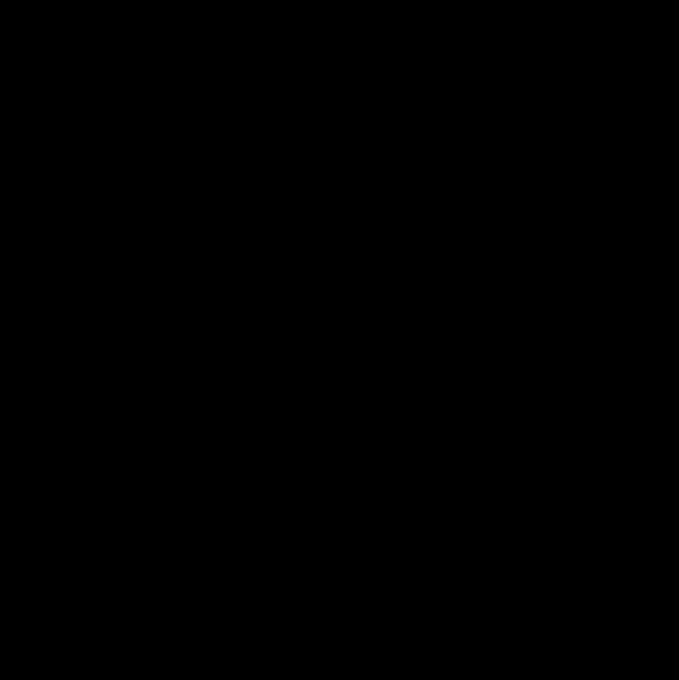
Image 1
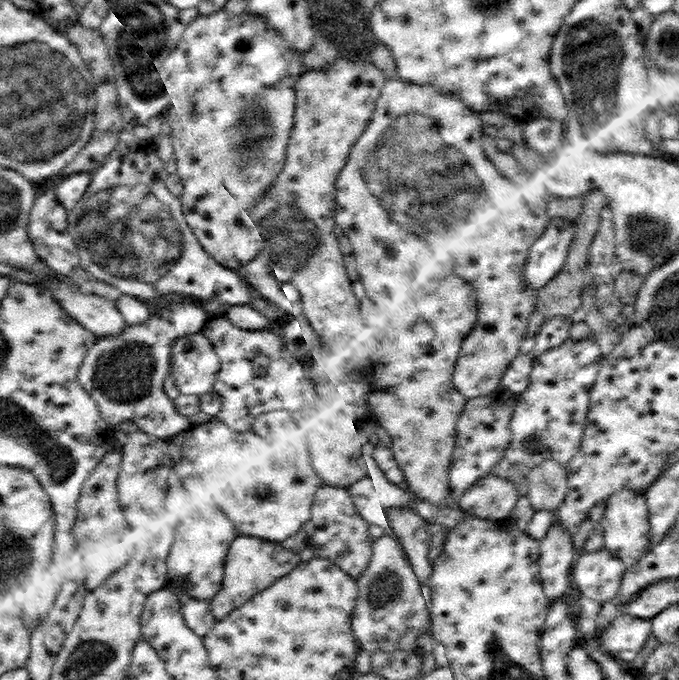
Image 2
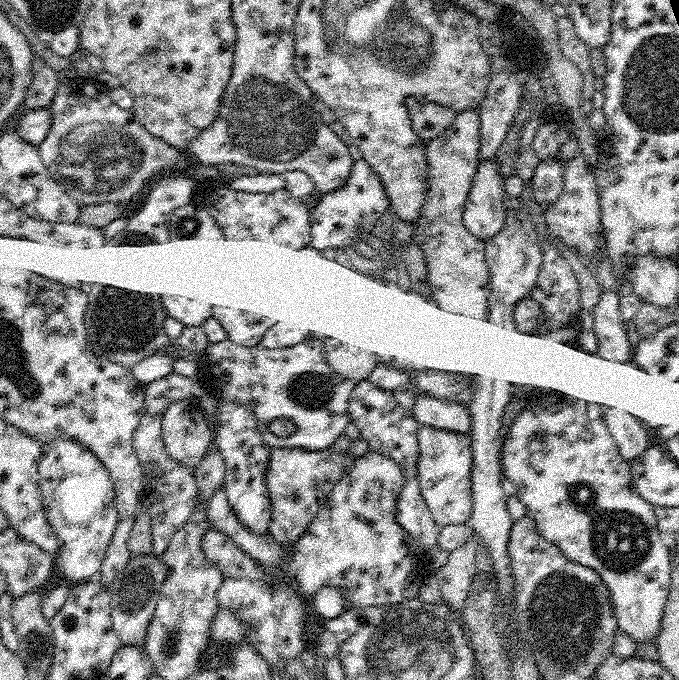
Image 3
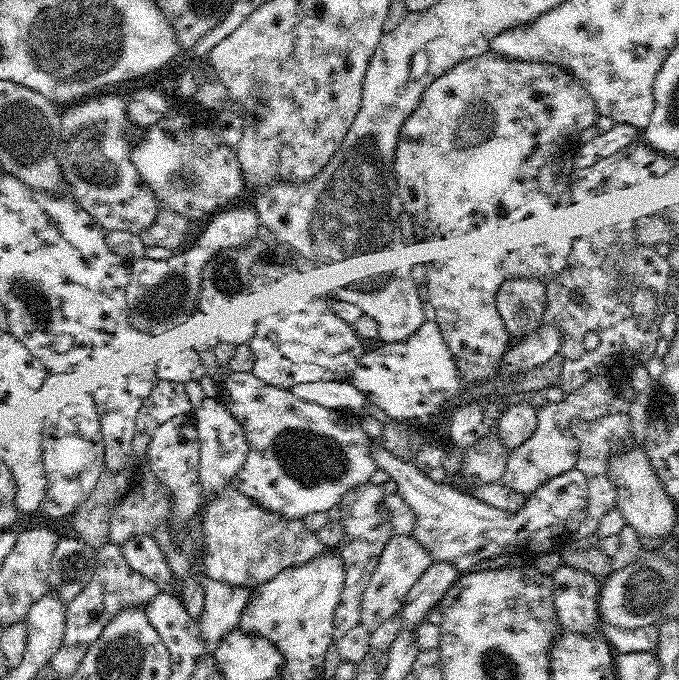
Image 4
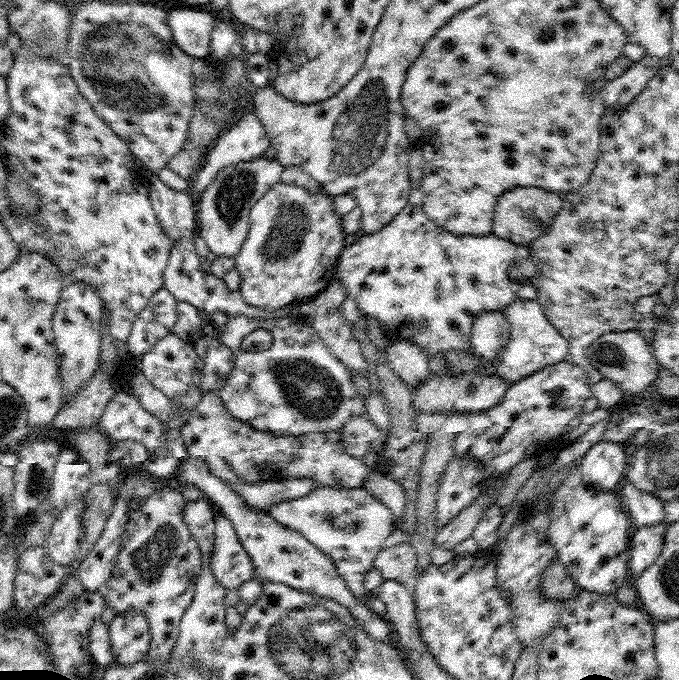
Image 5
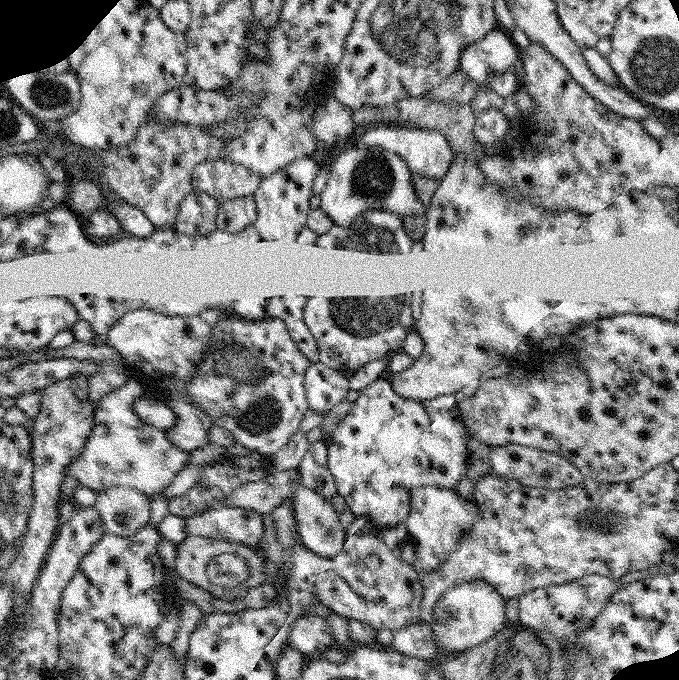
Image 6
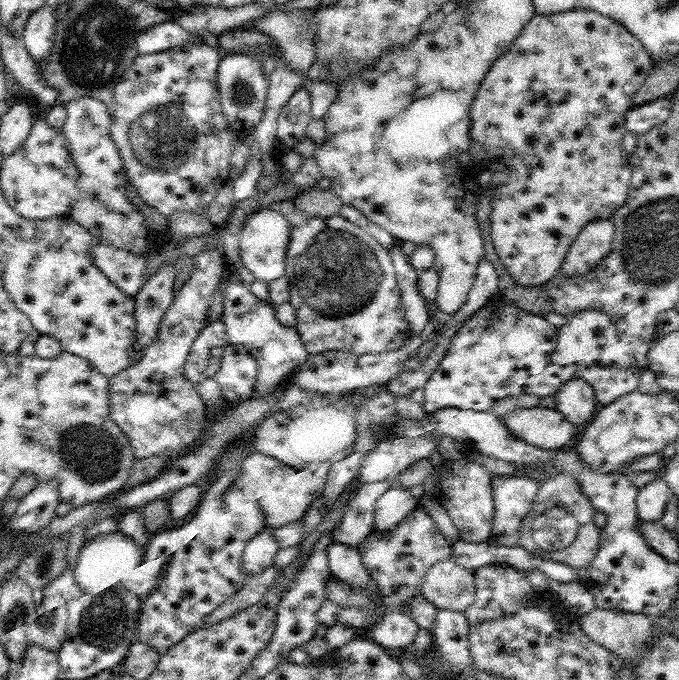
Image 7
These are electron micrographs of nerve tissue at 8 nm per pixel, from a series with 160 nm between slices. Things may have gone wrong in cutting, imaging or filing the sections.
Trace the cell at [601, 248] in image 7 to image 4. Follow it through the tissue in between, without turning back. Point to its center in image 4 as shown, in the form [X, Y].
[521, 305]

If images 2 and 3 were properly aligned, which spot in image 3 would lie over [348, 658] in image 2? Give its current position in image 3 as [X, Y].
[423, 545]

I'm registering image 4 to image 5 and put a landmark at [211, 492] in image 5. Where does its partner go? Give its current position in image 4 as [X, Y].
[185, 588]

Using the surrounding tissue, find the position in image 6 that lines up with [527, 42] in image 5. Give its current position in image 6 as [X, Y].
[676, 383]

